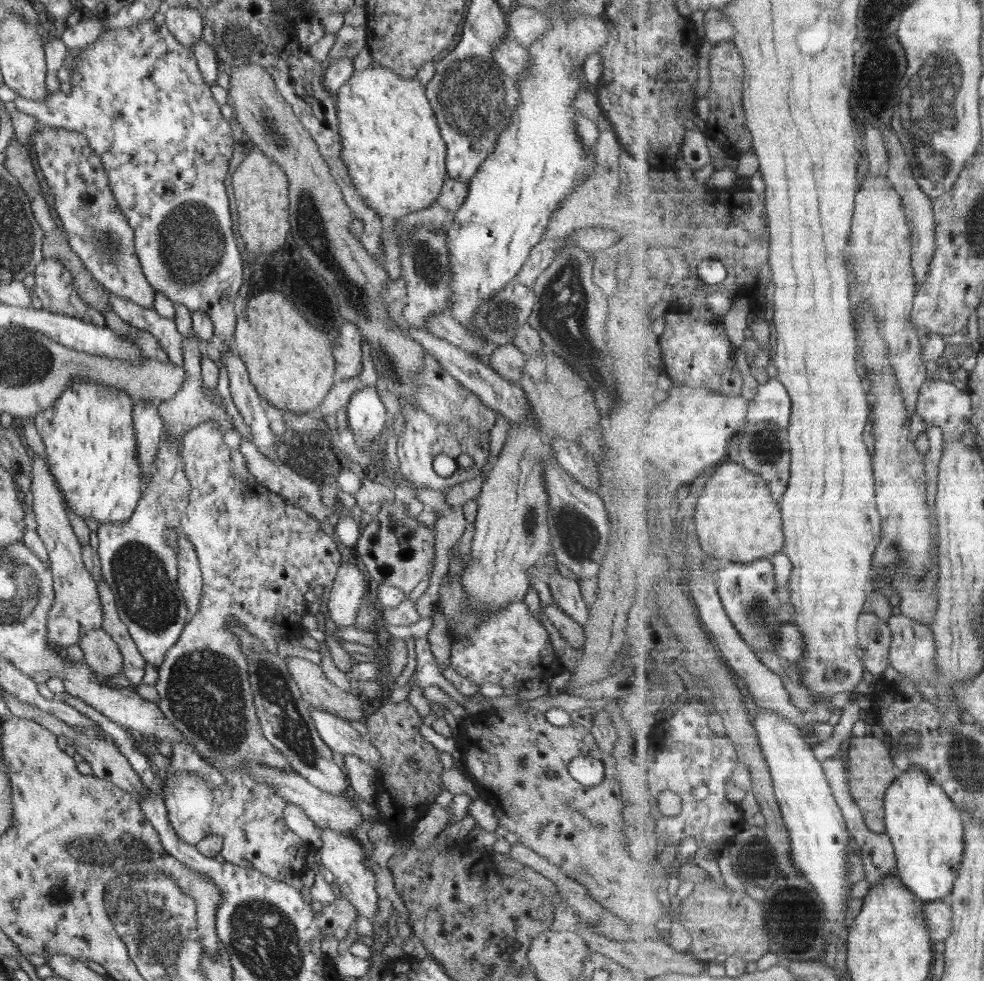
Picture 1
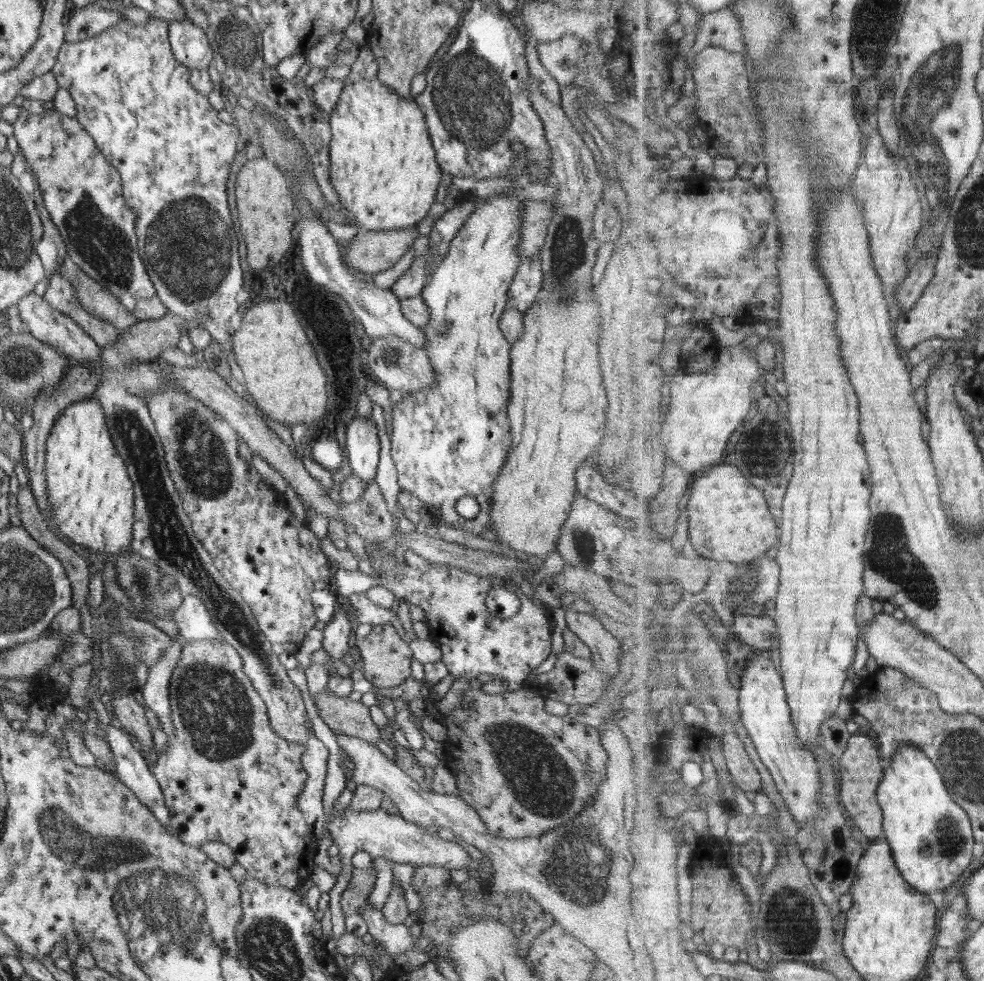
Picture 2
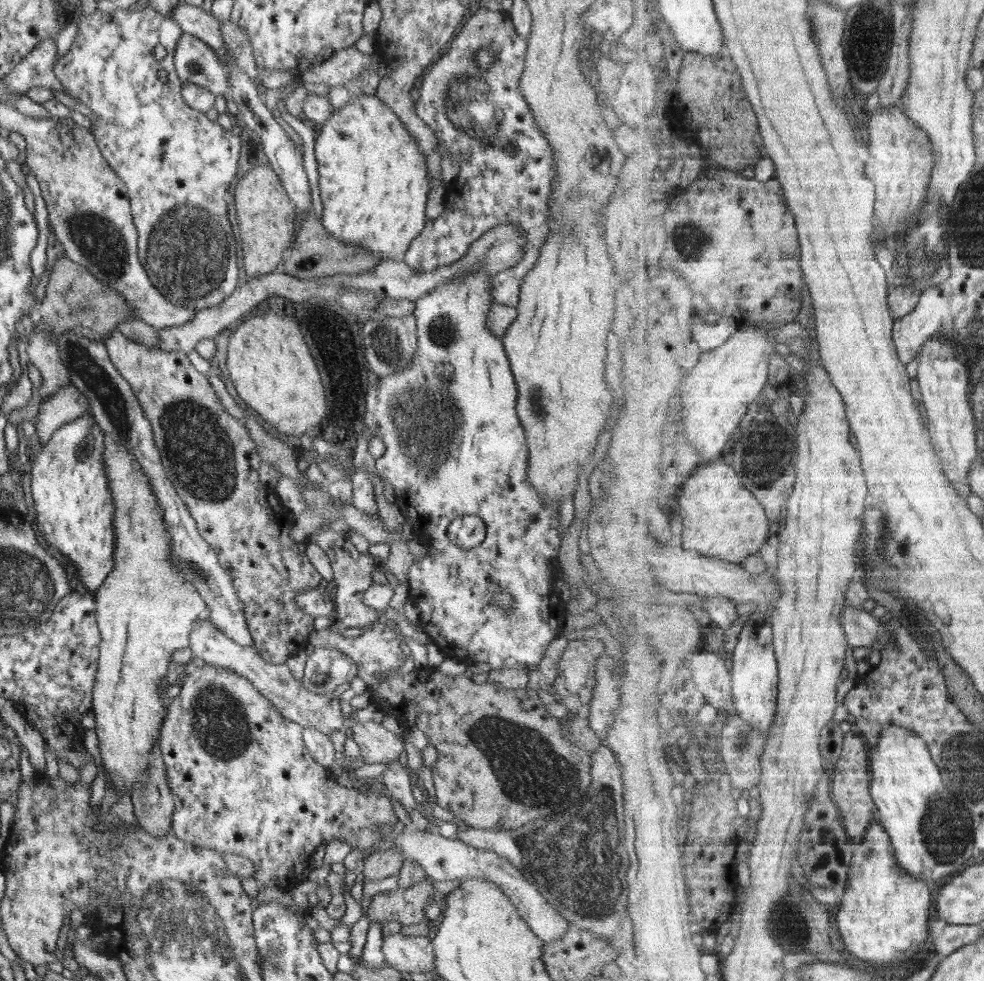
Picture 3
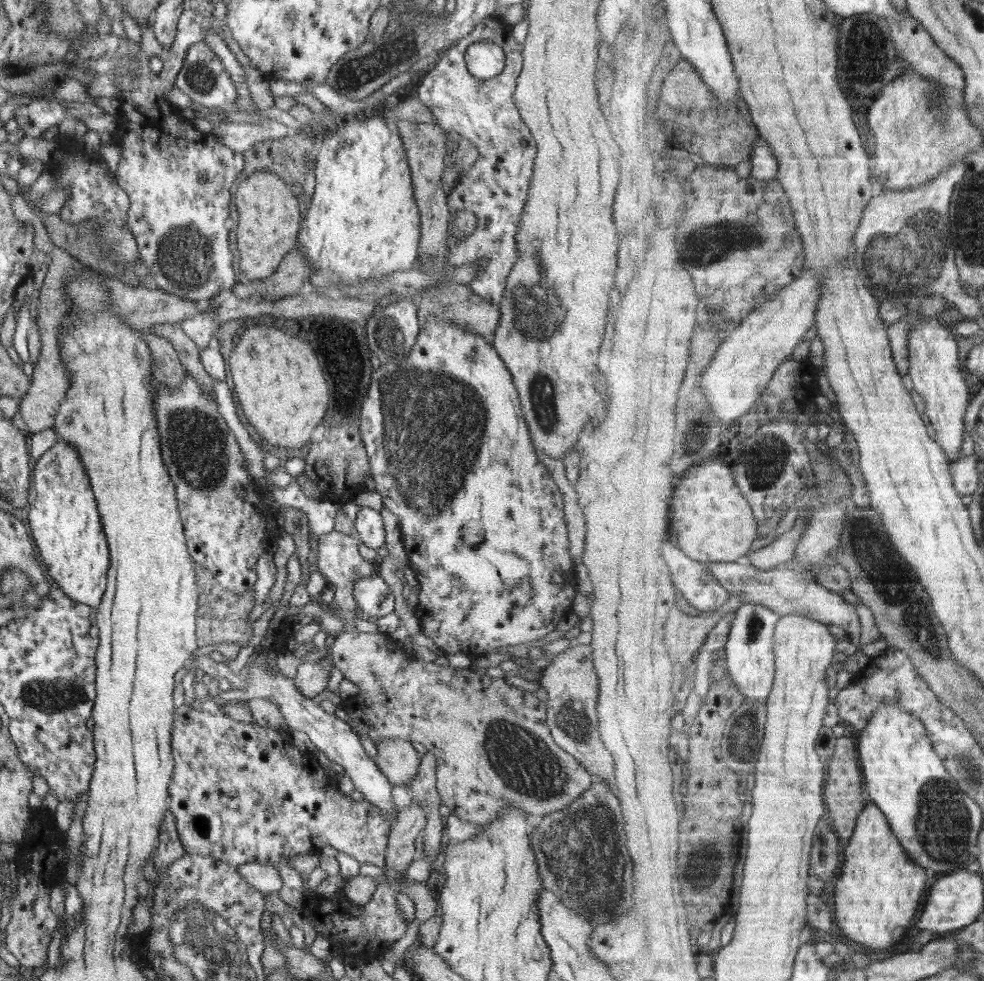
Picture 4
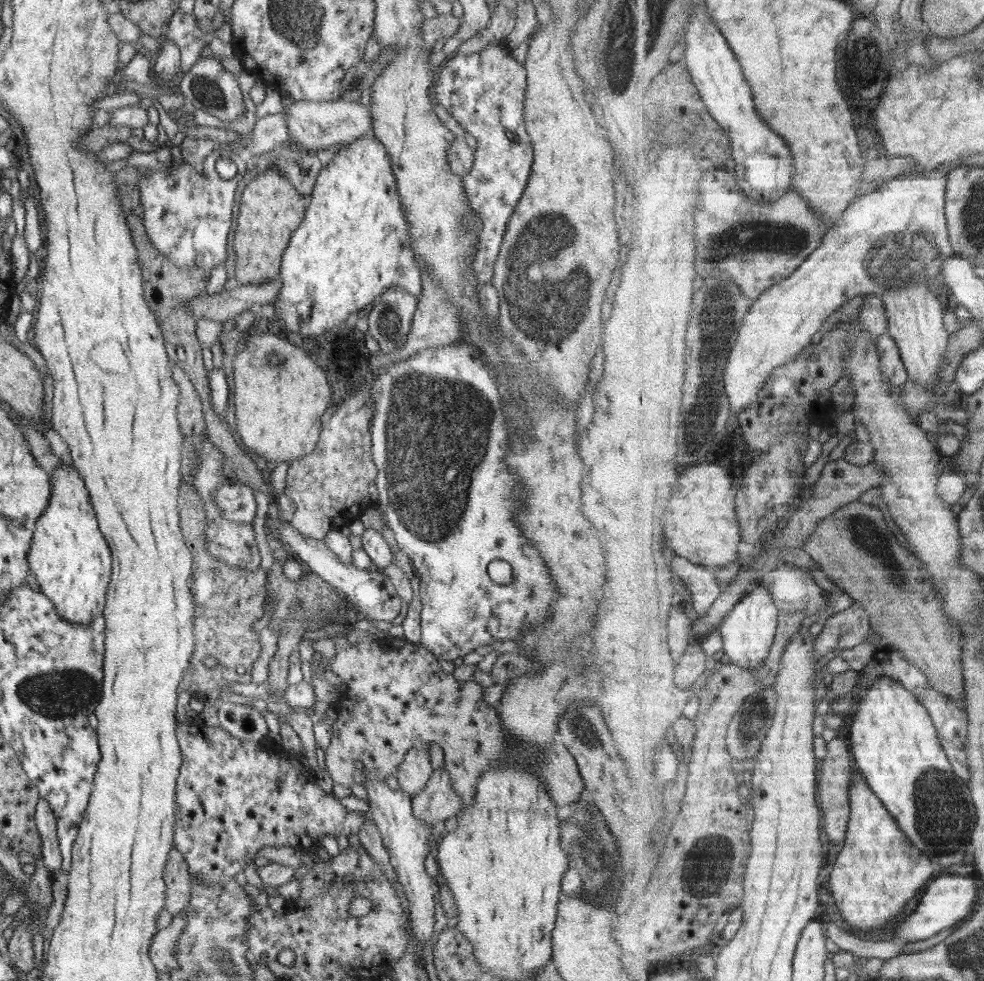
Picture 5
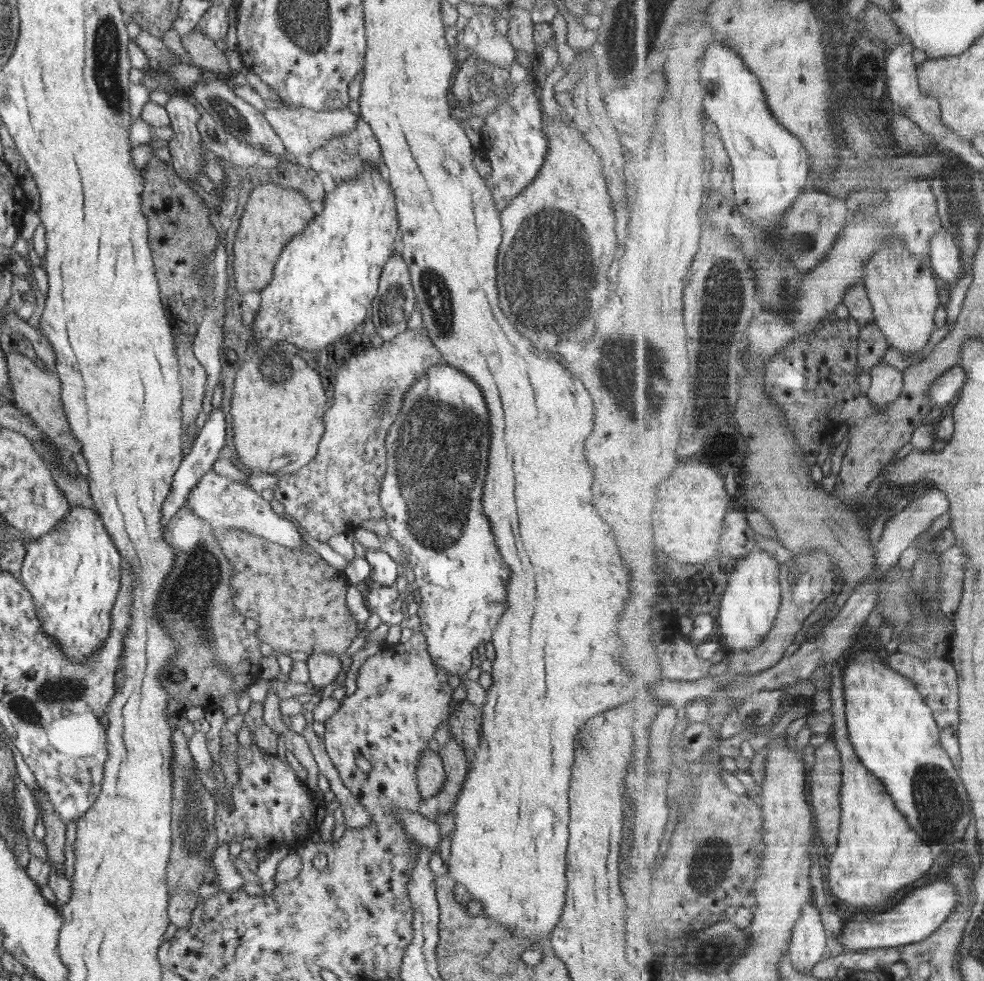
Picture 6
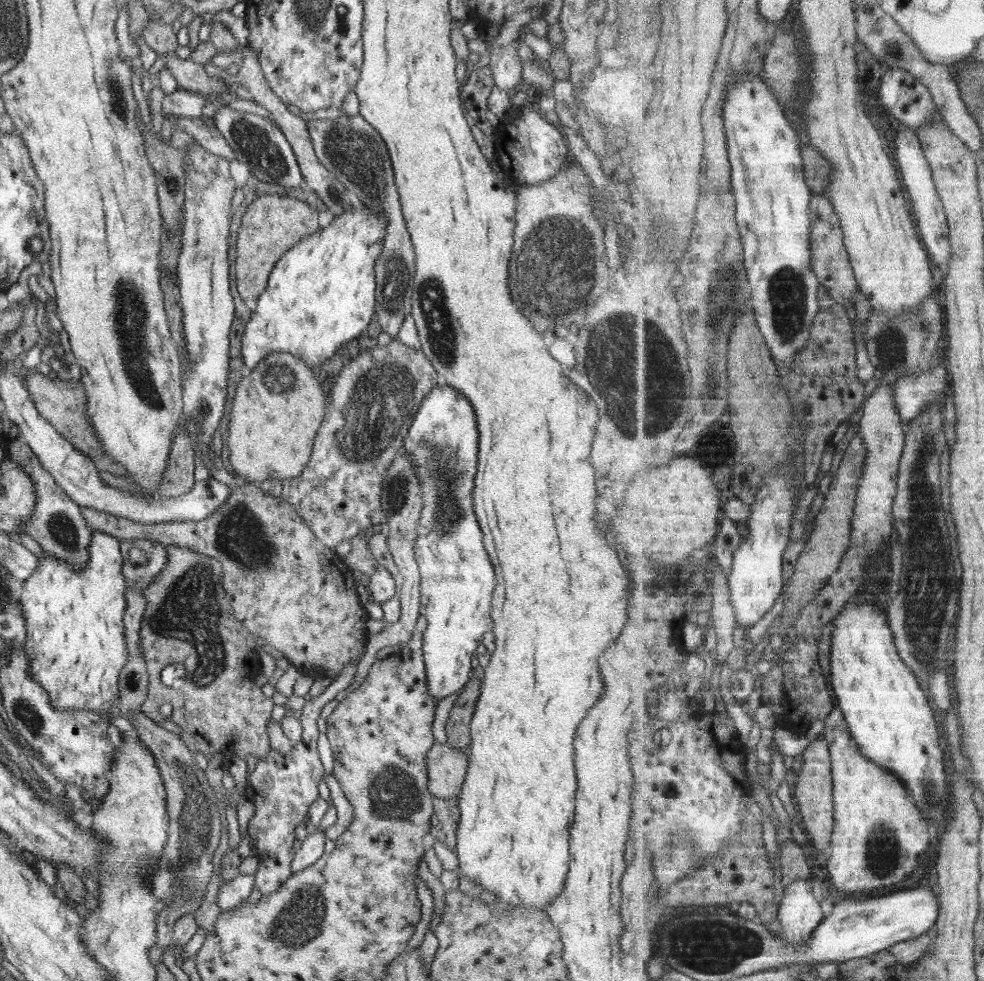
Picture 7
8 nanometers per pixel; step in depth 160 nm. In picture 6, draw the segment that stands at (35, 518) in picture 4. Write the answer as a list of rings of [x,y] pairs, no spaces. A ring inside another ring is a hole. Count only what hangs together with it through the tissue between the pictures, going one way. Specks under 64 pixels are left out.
[[[69,505],[67,512],[60,518],[56,527],[25,545],[26,553],[17,576],[31,596],[31,604],[34,605],[42,631],[54,638],[70,661],[85,665],[88,664],[86,660],[101,648],[102,642],[108,637],[109,613],[119,591],[121,557],[93,509]]]

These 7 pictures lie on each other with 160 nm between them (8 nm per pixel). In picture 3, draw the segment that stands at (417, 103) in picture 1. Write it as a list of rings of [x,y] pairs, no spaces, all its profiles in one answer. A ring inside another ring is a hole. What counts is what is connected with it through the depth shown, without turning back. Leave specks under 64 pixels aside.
[[[357,95],[352,100],[346,102],[340,111],[335,112],[330,118],[324,120],[324,122],[318,125],[314,136],[314,157],[317,163],[318,172],[318,188],[321,204],[323,206],[321,213],[322,227],[326,233],[329,233],[331,237],[335,237],[338,241],[357,245],[358,249],[365,249],[367,253],[371,253],[383,261],[398,260],[403,257],[405,249],[409,246],[409,243],[415,238],[423,228],[425,223],[425,215],[423,210],[425,208],[425,202],[427,202],[427,194],[430,191],[427,176],[427,169],[425,167],[425,159],[421,150],[414,138],[407,132],[407,129],[403,126],[403,123],[397,118],[387,106],[385,106],[376,95]]]

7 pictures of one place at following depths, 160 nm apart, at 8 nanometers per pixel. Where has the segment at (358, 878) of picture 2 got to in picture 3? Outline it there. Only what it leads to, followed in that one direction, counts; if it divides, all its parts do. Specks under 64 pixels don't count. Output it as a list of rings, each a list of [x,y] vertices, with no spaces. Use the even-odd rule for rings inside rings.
[[[392,845],[389,850],[381,850],[381,852],[371,854],[360,864],[363,882],[375,881],[398,873],[403,864],[403,857],[397,851],[397,847]]]

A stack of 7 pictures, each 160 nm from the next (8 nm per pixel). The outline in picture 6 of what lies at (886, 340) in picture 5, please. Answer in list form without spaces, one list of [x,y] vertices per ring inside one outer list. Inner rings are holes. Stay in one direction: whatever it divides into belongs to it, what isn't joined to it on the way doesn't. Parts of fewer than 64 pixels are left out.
[[[882,358],[871,368],[872,385],[868,390],[869,399],[877,407],[884,407],[901,398],[905,387],[904,372],[891,366]]]

